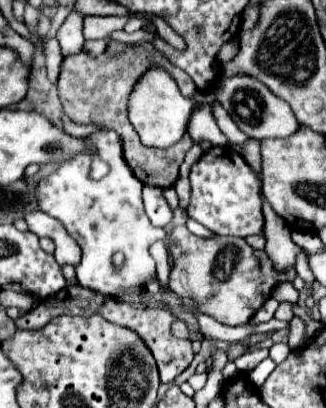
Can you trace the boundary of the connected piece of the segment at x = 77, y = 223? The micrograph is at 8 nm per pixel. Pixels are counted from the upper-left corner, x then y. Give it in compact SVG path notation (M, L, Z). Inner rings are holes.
M103 128L83 138L85 148L77 152L71 160L63 162L53 174L41 180L35 188L35 198L39 210L57 218L71 238L81 246L83 258L75 266L79 286L93 292L115 296L129 288L145 288L149 282L157 280L155 260L149 254L149 246L157 240L165 240L165 230L151 224L145 214L141 190L143 182L135 178L133 170L123 158L123 140L115 130ZM91 154L95 154L109 164L109 174L101 180L91 178ZM121 252L125 256L121 266L113 264L113 256Z

